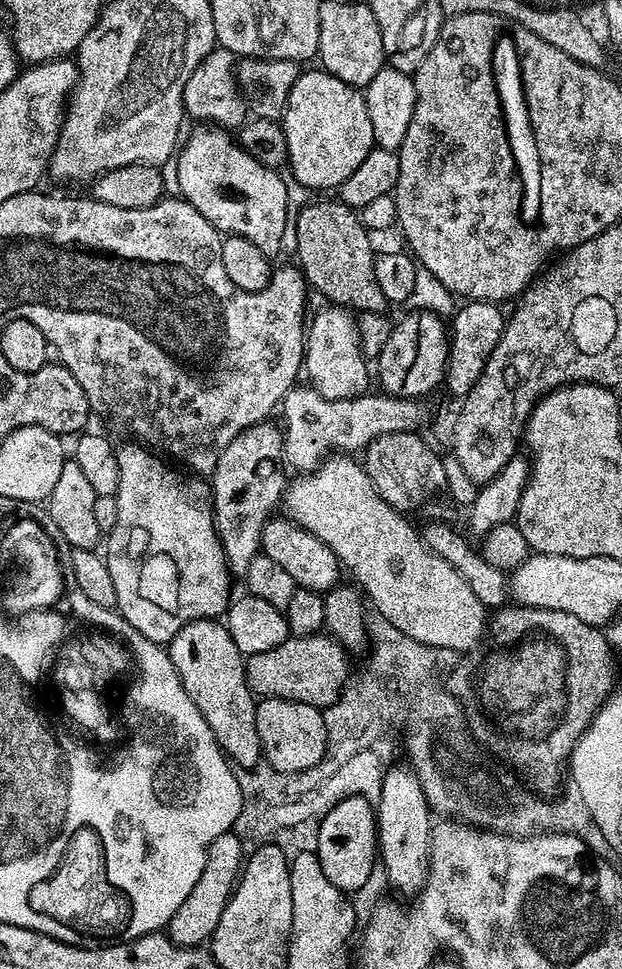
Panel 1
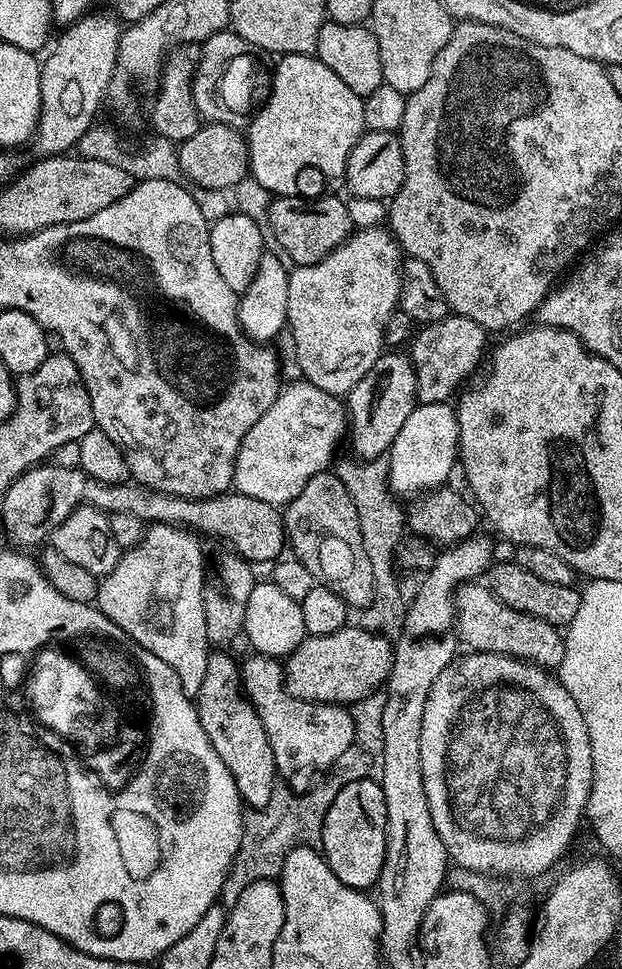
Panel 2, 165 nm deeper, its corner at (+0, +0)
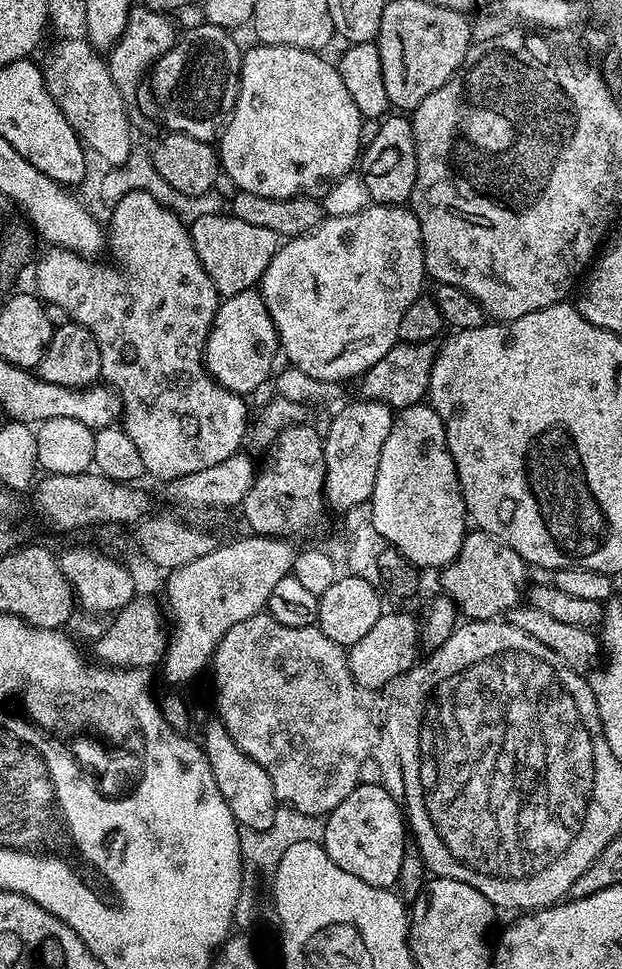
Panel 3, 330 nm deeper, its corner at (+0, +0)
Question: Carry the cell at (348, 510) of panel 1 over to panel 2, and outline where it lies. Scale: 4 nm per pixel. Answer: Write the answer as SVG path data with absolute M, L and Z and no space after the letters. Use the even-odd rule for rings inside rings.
M469 582L460 585L456 590L456 630L461 641L464 640L467 646L474 652L493 652L503 656L513 656L519 660L527 660L530 664L537 664L540 668L549 670L559 669L562 658L564 657L564 637L561 629L554 627L553 624L542 622L542 618L534 618L525 612L510 610L506 602L499 600L487 583Z

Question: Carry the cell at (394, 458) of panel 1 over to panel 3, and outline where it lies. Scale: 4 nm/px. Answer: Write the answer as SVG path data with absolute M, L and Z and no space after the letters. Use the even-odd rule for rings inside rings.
M472 530L465 535L455 560L439 569L438 576L444 587L441 588L443 595L456 603L461 617L468 620L494 620L511 613L521 603L526 588L524 579L528 572L529 565L518 554L514 554L510 546L488 532Z

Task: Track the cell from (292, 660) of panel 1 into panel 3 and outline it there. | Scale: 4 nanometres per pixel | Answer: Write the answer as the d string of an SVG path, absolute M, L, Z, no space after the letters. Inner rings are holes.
M388 610L381 611L378 622L374 622L374 627L365 634L358 642L354 642L348 649L348 665L350 666L350 674L354 678L354 682L362 690L368 688L380 688L380 690L387 689L394 678L404 675L409 672L416 663L418 663L418 655L421 653L422 645L420 643L420 622L414 615L411 616L408 612L388 612Z

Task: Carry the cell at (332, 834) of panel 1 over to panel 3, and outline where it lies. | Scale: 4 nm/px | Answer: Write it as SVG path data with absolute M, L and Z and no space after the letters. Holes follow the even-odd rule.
M357 784L353 792L347 796L336 807L333 812L328 813L324 824L325 832L322 841L326 854L346 874L354 874L354 878L362 878L370 886L379 888L392 888L400 879L400 870L402 868L402 858L406 847L406 816L402 811L401 805L391 796L381 784Z

